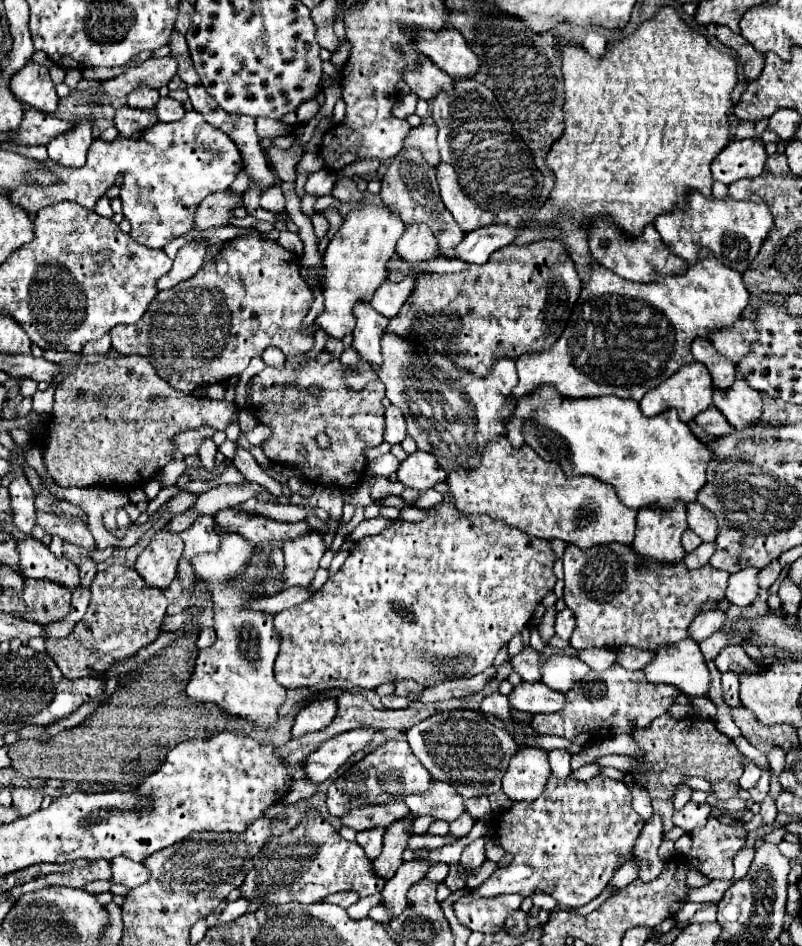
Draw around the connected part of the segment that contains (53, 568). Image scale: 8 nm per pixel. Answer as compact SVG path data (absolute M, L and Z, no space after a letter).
M18 540L18 554L22 564L22 576L52 580L64 586L68 592L80 588L78 566L66 558L56 558L40 540Z

